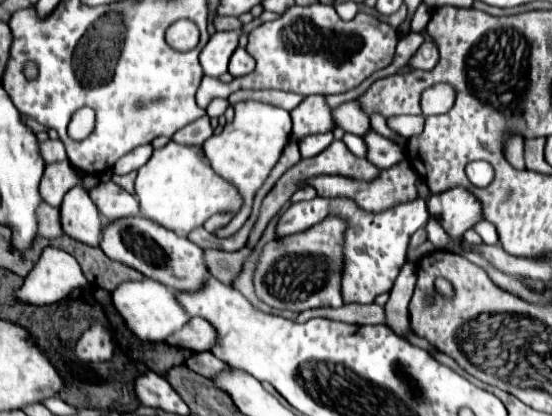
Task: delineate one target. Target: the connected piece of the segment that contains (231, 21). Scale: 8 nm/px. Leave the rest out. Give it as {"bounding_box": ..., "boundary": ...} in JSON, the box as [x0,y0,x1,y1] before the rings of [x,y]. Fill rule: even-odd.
{"bounding_box":[215,17,241,31],"boundary":[[[215,17],[215,27],[217,31],[235,31],[241,29],[241,21],[237,17]]]}

